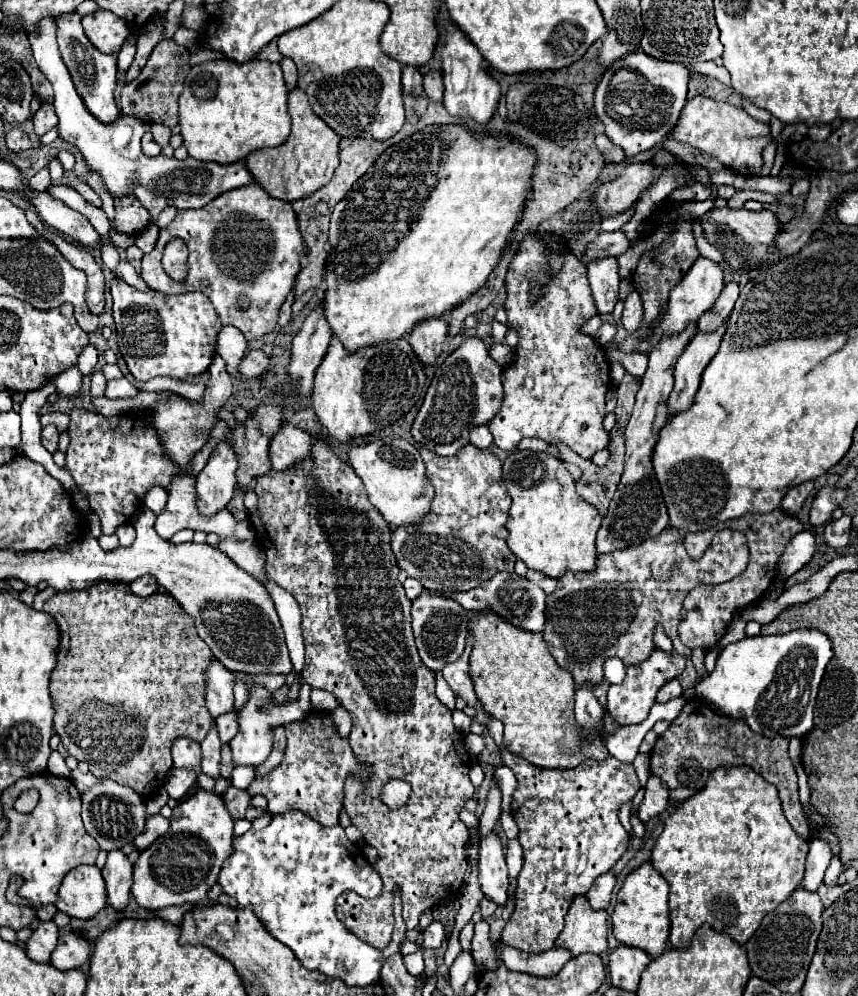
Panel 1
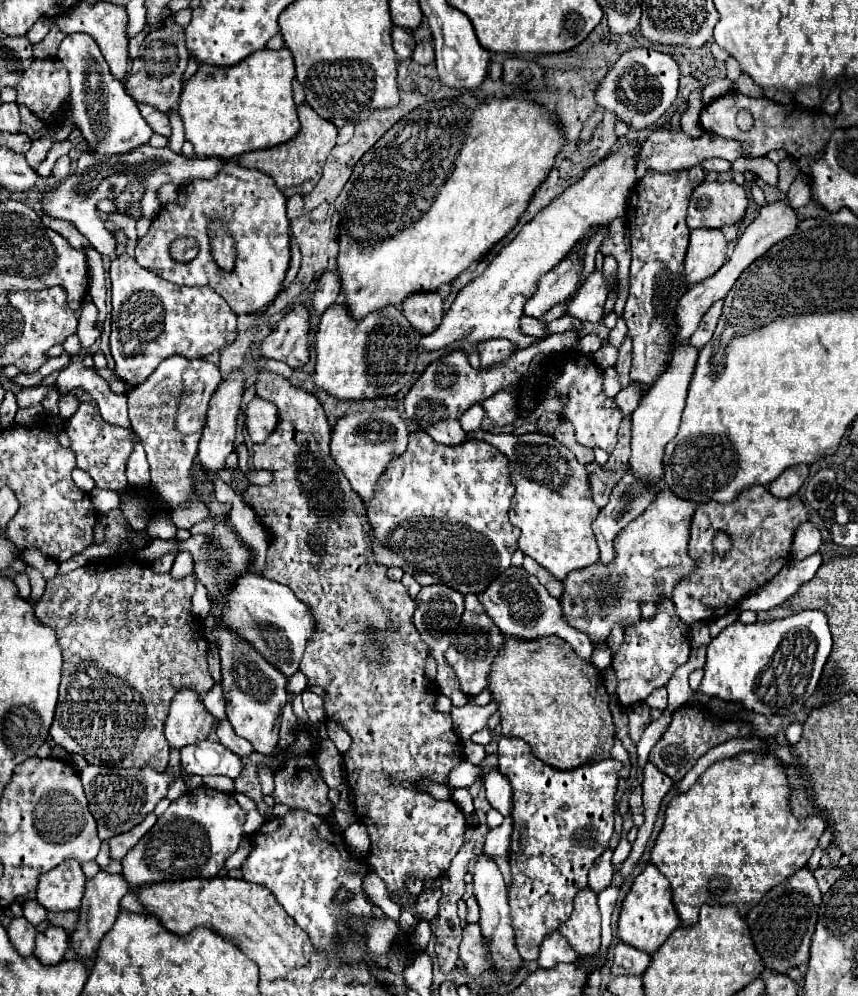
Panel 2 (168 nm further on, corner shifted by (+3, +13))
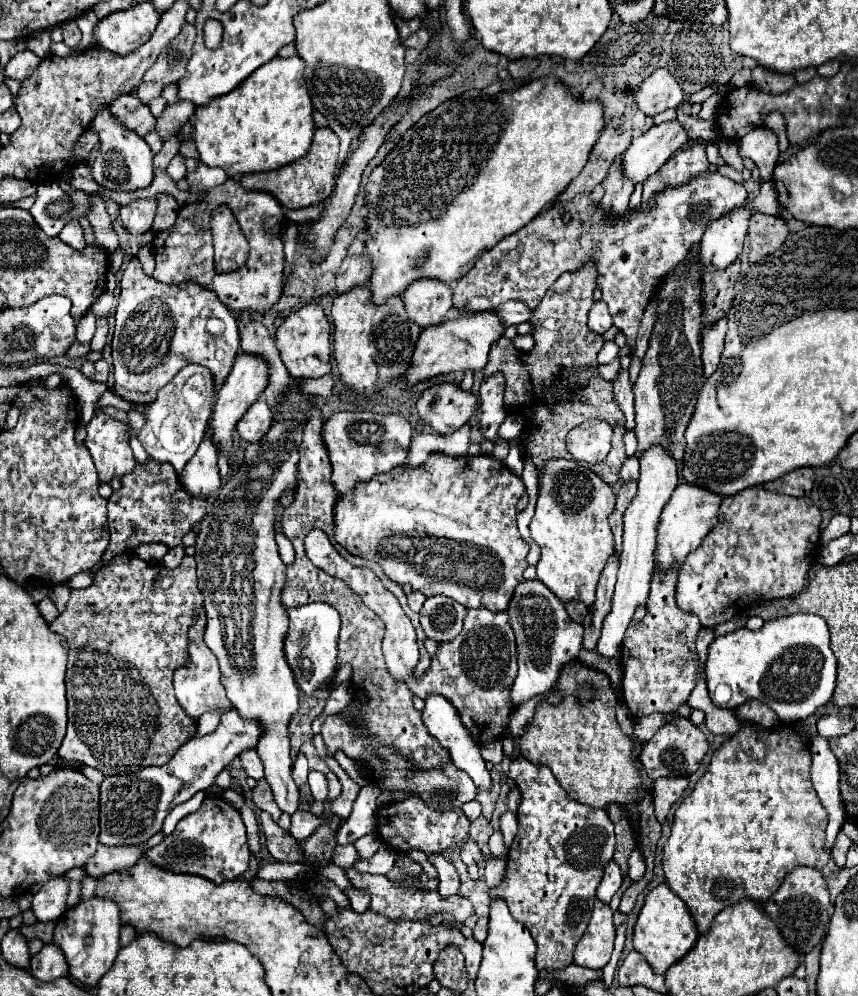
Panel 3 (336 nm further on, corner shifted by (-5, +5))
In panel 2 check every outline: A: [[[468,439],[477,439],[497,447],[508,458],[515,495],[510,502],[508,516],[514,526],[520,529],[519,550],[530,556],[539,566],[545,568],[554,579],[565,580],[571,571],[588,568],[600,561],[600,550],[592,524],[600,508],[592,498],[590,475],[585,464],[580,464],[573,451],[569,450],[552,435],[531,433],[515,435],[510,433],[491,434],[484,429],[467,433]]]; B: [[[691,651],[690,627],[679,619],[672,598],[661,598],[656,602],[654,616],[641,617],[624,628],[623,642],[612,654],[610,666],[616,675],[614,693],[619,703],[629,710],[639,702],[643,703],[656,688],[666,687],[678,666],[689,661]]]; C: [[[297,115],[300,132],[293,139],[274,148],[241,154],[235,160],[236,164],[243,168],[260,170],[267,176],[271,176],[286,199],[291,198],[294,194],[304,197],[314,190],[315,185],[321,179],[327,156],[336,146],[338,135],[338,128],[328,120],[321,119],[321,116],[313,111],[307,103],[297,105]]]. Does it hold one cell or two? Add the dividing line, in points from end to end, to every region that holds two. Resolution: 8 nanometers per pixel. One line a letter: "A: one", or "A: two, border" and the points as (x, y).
A: one
B: one
C: one

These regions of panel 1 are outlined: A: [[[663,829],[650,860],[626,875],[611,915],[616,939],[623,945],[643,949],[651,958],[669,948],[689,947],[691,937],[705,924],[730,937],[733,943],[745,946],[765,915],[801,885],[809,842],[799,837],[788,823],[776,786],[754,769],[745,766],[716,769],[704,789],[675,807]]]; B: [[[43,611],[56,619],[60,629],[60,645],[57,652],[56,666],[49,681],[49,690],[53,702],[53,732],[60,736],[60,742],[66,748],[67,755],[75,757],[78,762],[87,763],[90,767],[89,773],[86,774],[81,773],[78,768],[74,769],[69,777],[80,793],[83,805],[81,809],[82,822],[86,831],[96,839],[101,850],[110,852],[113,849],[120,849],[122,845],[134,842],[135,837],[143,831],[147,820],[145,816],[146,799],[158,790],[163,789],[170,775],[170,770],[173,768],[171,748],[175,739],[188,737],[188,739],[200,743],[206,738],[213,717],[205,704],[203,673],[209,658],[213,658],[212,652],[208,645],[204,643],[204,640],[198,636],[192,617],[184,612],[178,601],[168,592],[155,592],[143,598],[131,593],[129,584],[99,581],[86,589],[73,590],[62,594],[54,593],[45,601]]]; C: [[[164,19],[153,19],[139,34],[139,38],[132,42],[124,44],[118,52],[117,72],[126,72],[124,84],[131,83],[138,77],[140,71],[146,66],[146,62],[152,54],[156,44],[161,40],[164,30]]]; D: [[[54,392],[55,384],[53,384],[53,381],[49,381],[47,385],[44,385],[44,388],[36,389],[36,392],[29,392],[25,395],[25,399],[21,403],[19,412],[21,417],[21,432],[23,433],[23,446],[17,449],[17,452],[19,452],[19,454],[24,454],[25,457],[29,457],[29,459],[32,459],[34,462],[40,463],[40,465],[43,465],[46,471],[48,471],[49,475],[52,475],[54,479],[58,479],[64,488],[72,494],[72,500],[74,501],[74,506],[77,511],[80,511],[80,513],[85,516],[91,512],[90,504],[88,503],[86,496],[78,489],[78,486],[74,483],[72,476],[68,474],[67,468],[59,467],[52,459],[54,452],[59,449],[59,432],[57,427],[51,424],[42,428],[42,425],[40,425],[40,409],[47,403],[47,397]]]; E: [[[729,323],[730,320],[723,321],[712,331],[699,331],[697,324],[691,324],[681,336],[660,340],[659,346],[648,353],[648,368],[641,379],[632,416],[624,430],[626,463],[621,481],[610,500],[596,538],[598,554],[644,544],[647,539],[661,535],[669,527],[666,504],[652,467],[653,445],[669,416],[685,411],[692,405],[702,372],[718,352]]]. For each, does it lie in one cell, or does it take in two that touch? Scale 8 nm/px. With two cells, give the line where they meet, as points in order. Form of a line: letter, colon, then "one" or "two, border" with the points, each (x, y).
A: two, border (648, 861), (669, 886), (669, 931), (667, 936), (669, 947)
B: two, border (89, 773), (91, 772), (103, 778), (111, 778), (119, 784), (129, 786), (145, 799)
C: two, border (135, 41), (136, 50), (125, 71)
D: two, border (43, 428), (40, 431), (39, 441), (47, 450), (53, 453)
E: two, border (697, 330), (687, 341), (673, 367), (673, 387), (667, 396), (666, 414), (668, 416)

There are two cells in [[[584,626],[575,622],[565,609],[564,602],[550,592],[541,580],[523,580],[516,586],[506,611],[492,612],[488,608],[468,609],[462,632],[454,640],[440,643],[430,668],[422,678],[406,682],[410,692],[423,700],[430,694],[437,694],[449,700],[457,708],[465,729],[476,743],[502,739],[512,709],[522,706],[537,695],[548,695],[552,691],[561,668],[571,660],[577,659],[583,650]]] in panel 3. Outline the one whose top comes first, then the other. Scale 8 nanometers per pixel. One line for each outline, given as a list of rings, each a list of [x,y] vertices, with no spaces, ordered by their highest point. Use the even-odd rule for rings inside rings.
[[[523,580],[516,586],[506,614],[515,635],[518,655],[518,673],[510,691],[512,709],[522,706],[537,695],[552,691],[561,668],[577,659],[583,650],[584,626],[575,622],[565,609],[564,602],[550,592],[541,580]]]
[[[481,607],[468,609],[462,632],[454,640],[440,643],[425,675],[406,683],[415,697],[426,700],[430,694],[437,694],[449,700],[457,708],[465,729],[482,745],[505,735],[512,714],[510,691],[517,673],[518,655],[509,615]]]

